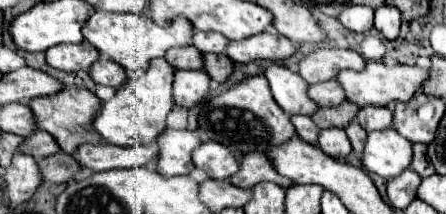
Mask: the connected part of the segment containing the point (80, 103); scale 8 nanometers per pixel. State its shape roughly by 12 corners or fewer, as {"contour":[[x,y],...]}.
{"contour":[[85,88],[35,98],[37,126],[75,154],[99,144],[101,100]]}

